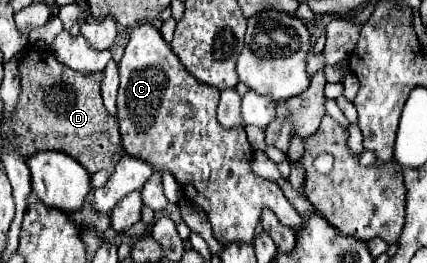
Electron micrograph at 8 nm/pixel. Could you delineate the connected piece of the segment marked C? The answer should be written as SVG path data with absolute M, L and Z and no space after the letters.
M140 24L132 30L130 42L124 50L124 56L118 64L120 68L120 88L118 88L118 122L122 144L128 156L136 156L148 162L154 170L168 170L174 180L182 186L184 196L202 208L208 214L212 224L214 238L222 244L232 242L250 242L254 240L254 228L260 220L260 212L270 208L278 220L292 228L296 234L304 228L304 218L294 210L294 206L284 196L282 188L266 178L258 178L252 168L252 146L246 140L246 132L242 128L226 130L216 120L216 108L220 100L220 90L208 84L200 84L194 76L186 72L178 56L172 52L170 44L164 42L160 32L152 24Z

